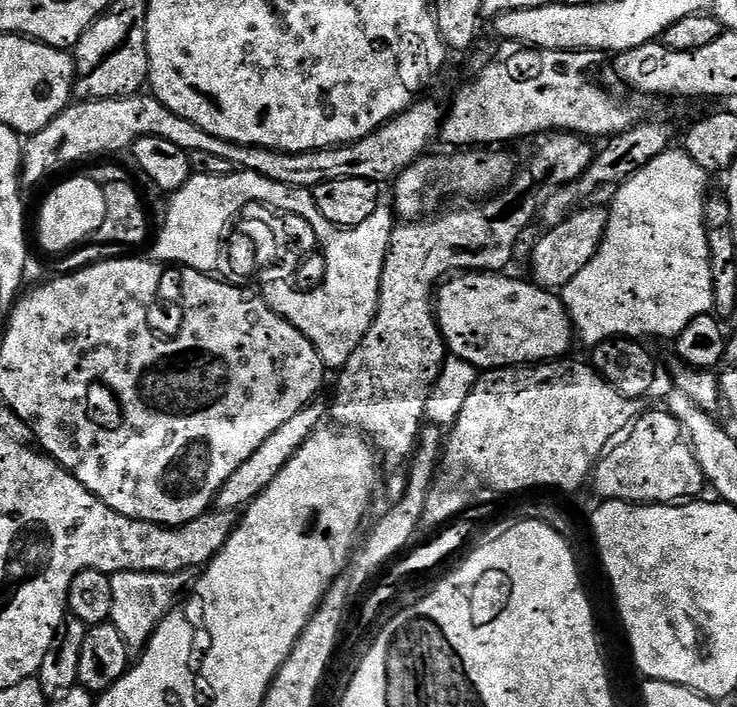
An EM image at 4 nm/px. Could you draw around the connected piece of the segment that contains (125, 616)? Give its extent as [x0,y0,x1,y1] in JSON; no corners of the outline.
[110,571,193,653]

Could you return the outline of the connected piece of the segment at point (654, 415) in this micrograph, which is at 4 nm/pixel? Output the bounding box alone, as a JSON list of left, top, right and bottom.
[590,410,706,505]

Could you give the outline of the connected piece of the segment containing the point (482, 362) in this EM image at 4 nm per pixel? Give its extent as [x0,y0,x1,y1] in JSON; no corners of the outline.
[434,272,574,370]

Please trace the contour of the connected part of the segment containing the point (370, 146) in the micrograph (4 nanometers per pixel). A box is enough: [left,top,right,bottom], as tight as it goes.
[20,94,446,190]

